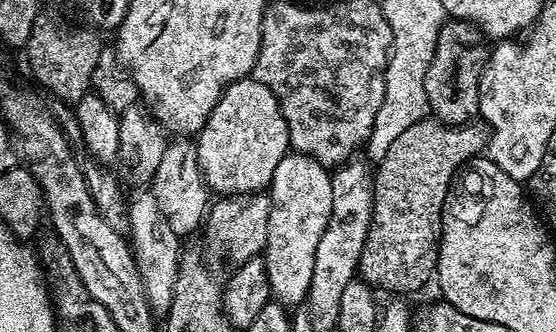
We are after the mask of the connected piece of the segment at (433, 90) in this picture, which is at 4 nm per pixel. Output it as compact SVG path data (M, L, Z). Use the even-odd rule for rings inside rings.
M445 19L424 83L428 111L435 119L443 124L467 124L480 116L480 79L489 55L489 45L480 29L465 20Z

